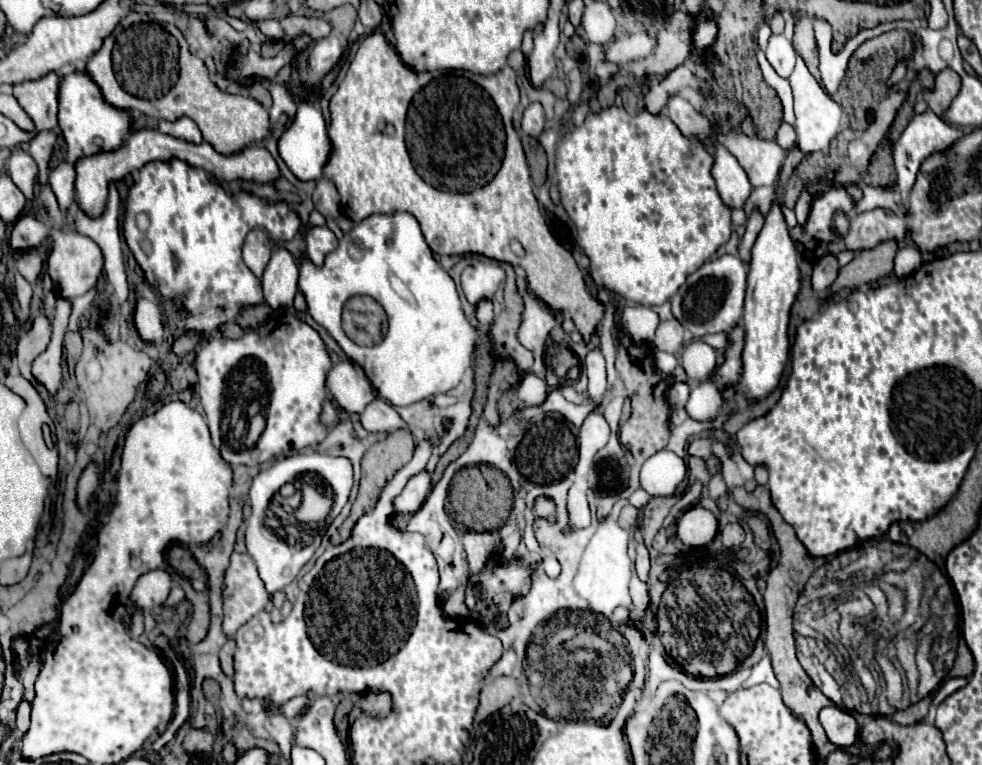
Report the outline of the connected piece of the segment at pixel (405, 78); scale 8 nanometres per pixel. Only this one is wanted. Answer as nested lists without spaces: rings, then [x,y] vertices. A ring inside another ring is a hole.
[[[381,32],[369,34],[359,44],[345,80],[331,98],[331,124],[327,134],[331,136],[331,144],[335,144],[335,156],[331,156],[331,164],[327,164],[325,178],[337,186],[341,196],[341,212],[353,222],[359,222],[371,214],[409,212],[417,218],[429,248],[439,256],[477,252],[499,262],[521,266],[527,272],[527,282],[535,296],[539,296],[553,310],[569,312],[577,330],[583,334],[585,342],[589,342],[595,326],[603,318],[603,304],[589,296],[583,274],[571,252],[553,238],[543,214],[539,212],[537,198],[533,198],[529,166],[521,140],[511,122],[515,104],[519,104],[515,70],[505,66],[503,70],[488,76],[475,76],[470,72],[465,76],[489,92],[507,134],[503,164],[495,178],[483,186],[479,194],[451,194],[435,190],[415,172],[405,148],[405,116],[409,102],[427,82],[433,80],[433,74],[421,74],[407,68],[397,50]],[[381,120],[395,128],[393,136],[381,136],[377,128]],[[513,240],[521,242],[525,248],[523,256],[517,256],[511,250]]]

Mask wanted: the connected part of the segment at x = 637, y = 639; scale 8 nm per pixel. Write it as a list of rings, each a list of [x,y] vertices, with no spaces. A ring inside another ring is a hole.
[[[623,624],[623,636],[627,640],[627,646],[633,654],[633,682],[631,682],[631,690],[641,690],[643,686],[643,678],[645,678],[645,666],[647,666],[647,644],[645,638],[641,634],[641,630],[635,624]]]

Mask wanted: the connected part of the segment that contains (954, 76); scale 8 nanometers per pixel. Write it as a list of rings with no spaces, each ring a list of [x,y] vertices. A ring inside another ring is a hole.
[[[945,68],[935,78],[935,90],[925,92],[925,100],[929,108],[949,108],[959,90],[961,90],[961,76],[951,68]]]

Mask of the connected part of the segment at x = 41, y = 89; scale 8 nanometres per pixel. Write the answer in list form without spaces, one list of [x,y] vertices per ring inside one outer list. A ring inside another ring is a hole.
[[[51,72],[39,80],[15,84],[13,94],[19,100],[21,108],[35,122],[35,132],[51,130],[57,126],[57,110],[59,110],[59,84],[61,74]]]

